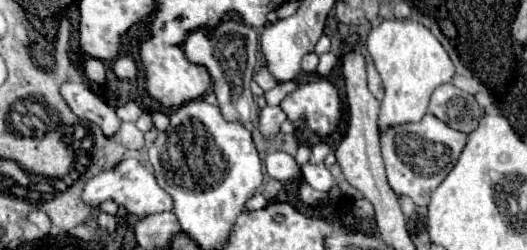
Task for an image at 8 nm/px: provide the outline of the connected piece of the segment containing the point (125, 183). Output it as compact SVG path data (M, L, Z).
M134 158L122 160L114 170L106 170L106 172L100 172L98 176L90 178L84 184L84 190L82 190L80 198L90 208L98 208L102 202L114 200L118 206L126 208L126 212L136 214L140 218L156 214L156 212L172 210L172 198L156 184L150 170L146 166L142 166L138 160L134 160Z

